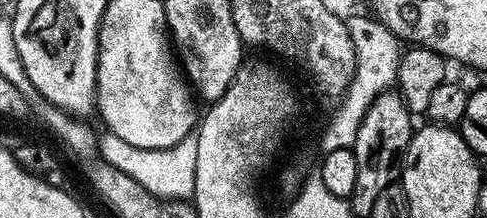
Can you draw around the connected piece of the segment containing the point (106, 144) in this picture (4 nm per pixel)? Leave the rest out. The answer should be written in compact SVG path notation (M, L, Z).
M108 129L100 132L97 139L100 160L133 177L153 195L165 200L183 201L194 194L196 153L188 142L184 141L165 149L139 148L113 135Z

